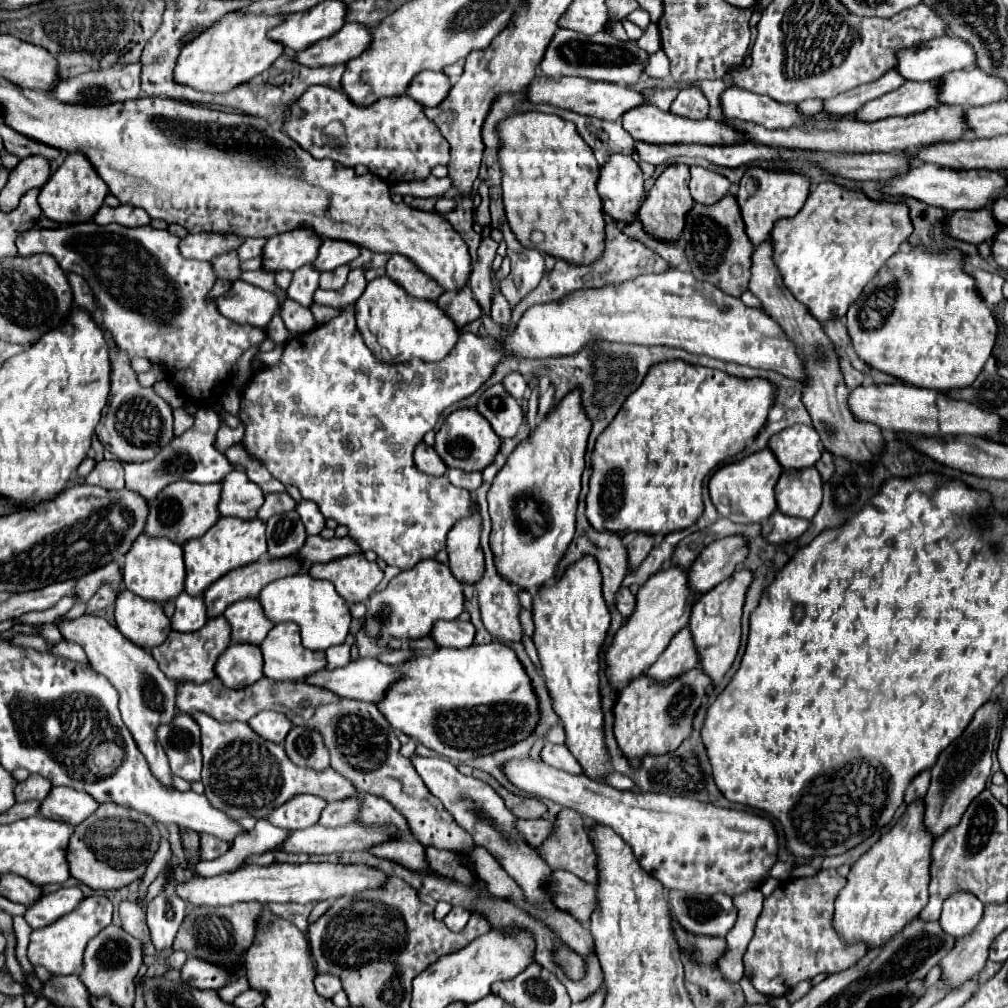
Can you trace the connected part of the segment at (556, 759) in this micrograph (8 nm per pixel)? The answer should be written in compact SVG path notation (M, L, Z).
M546 743L544 749L542 749L542 759L544 759L544 763L548 763L552 767L560 767L562 771L568 771L572 775L584 775L582 769L580 769L580 763L576 761L576 757L564 745Z

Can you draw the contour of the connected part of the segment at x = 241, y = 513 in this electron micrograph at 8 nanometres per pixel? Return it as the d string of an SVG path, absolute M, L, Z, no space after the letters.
M234 469L228 477L222 479L222 495L218 503L218 511L222 517L238 517L238 519L254 519L258 509L264 503L262 489L252 483L244 471Z

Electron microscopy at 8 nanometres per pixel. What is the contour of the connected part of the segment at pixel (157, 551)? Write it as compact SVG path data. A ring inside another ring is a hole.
M144 533L136 539L132 549L126 555L124 561L124 585L128 591L134 595L156 601L164 605L166 601L176 599L184 591L184 581L186 581L186 567L182 559L182 547L162 539L162 537L146 537Z

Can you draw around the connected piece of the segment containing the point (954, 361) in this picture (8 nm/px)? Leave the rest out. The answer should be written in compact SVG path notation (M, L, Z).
M902 243L898 255L878 271L876 279L864 287L860 299L848 309L846 327L858 357L874 369L890 373L904 383L928 389L948 391L970 385L982 371L992 353L996 339L996 321L988 305L976 295L974 279L964 271L966 253L960 249L928 251L926 247L912 247Z

